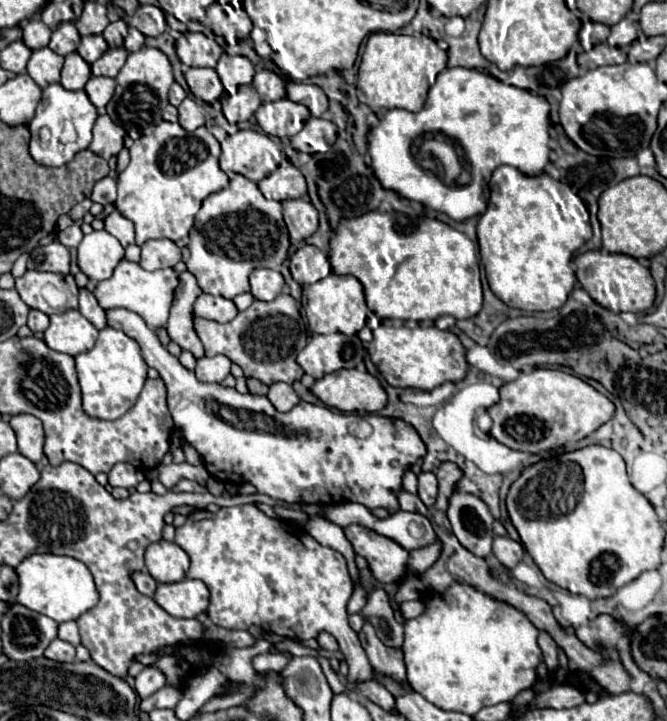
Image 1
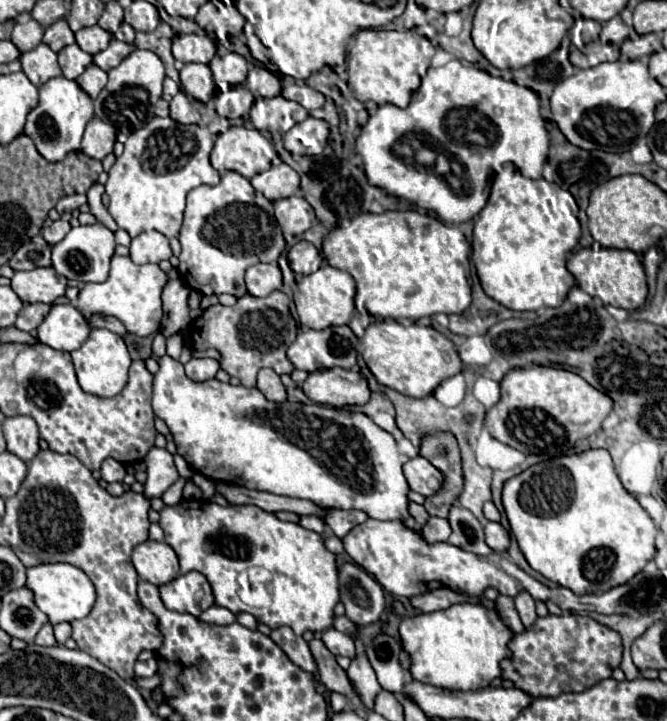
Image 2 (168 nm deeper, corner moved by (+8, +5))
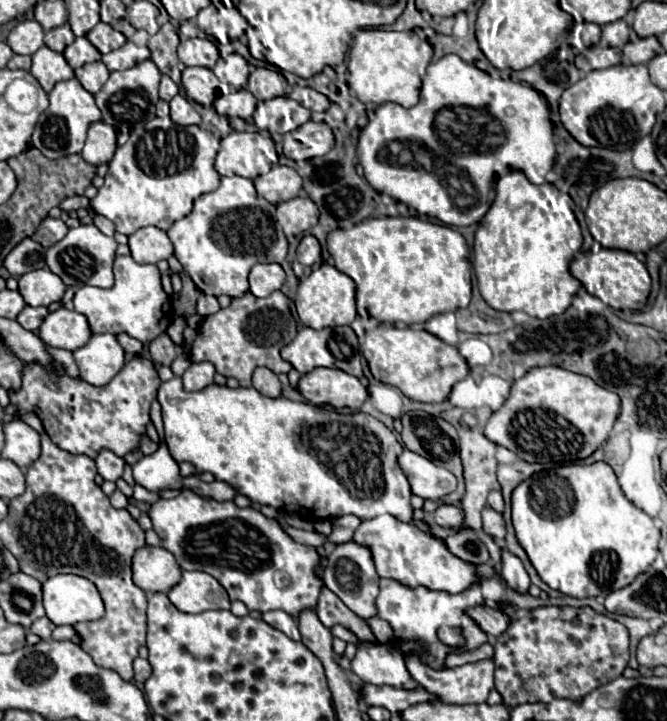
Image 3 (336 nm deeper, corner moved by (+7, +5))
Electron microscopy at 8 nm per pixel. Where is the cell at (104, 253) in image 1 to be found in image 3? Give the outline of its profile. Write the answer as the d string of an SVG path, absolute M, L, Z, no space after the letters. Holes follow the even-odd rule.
M80 225L76 229L70 229L66 237L58 243L54 243L46 251L46 265L52 273L56 273L68 287L82 287L82 285L94 285L108 289L114 285L114 273L112 263L116 255L116 239L106 237L96 225Z

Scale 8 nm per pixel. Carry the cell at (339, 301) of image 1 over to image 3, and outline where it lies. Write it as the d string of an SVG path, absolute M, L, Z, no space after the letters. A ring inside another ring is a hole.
M314 263L314 265L307 266L313 267L313 269L316 268L316 271L312 271L310 277L302 279L302 283L298 287L298 293L296 293L296 299L294 299L300 321L306 327L312 327L312 329L350 325L354 321L354 317L356 317L354 281L328 263L322 263L320 266Z

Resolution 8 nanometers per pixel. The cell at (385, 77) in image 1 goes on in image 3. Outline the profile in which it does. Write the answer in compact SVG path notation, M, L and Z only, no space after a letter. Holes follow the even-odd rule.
M362 29L354 35L348 61L348 87L362 103L398 103L402 107L414 107L420 97L421 73L428 65L418 67L420 51L413 31L386 31L386 29Z

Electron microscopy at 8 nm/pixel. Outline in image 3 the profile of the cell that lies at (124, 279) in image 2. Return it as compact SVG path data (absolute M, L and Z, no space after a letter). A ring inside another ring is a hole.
M126 255L116 257L114 275L116 283L110 289L96 289L90 285L76 289L74 309L88 317L92 333L112 333L112 335L128 333L130 337L142 343L154 341L160 333L168 329L168 325L174 319L172 301L168 301L168 295L162 289L158 267L140 265L132 259L132 255Z

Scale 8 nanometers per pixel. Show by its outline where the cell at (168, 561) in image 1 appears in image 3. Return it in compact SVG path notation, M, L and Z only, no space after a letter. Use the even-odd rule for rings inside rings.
M142 547L132 559L134 583L144 593L168 593L180 581L182 569L164 547Z

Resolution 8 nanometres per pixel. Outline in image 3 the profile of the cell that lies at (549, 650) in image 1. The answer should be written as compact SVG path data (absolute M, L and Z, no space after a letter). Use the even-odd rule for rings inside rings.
M502 549L502 577L506 579L508 587L518 593L526 593L530 587L530 577L522 561L516 555L512 555L508 549Z

